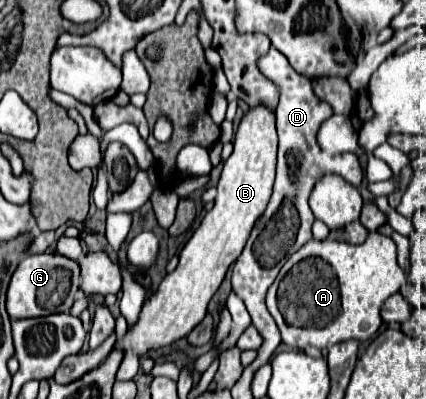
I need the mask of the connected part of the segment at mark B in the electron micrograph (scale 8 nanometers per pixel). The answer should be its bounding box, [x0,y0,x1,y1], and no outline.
[123,106,277,356]

